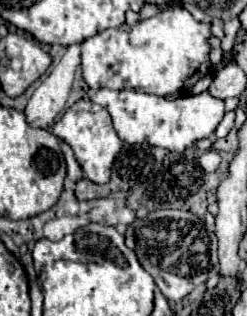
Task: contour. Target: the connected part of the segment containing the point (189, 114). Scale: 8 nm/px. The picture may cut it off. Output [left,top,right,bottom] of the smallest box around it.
[88,88,224,152]

